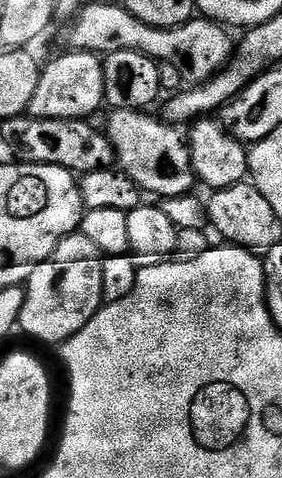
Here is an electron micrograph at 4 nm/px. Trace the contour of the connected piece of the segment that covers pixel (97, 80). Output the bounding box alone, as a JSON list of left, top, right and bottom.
[28,50,105,119]

